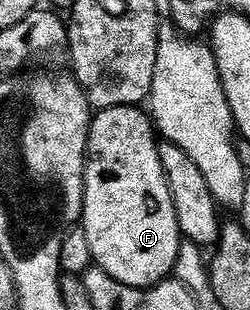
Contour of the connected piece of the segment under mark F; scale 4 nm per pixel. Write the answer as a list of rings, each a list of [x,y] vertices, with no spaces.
[[[136,105],[106,106],[92,115],[87,135],[89,159],[83,165],[85,187],[79,226],[85,229],[85,242],[89,245],[90,256],[94,258],[92,261],[125,285],[146,287],[170,277],[183,241],[159,160],[158,145],[159,138],[150,115]]]

